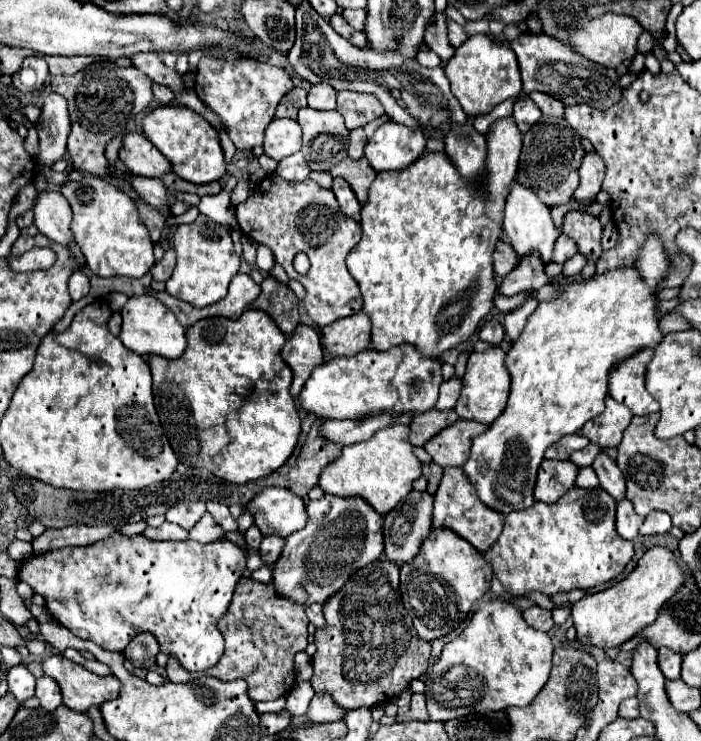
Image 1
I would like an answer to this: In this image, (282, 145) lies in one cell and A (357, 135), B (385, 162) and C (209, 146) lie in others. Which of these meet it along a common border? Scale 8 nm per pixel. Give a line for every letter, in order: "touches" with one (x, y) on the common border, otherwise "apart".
A: apart
B: apart
C: apart

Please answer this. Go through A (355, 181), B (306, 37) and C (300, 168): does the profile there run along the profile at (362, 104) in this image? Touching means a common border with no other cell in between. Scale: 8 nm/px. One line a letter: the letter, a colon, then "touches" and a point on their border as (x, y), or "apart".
A: apart
B: touches (366, 92)
C: apart

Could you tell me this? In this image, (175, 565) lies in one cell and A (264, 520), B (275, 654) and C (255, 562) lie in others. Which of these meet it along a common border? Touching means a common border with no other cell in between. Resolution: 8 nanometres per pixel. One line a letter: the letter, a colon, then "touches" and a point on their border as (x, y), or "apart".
A: apart
B: touches (220, 631)
C: touches (246, 557)

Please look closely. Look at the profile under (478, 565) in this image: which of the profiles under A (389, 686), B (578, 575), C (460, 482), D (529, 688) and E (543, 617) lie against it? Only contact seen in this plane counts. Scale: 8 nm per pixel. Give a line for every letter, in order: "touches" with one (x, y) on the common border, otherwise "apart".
A: touches (406, 609)
B: touches (489, 564)
C: touches (460, 536)
D: touches (476, 604)
E: apart

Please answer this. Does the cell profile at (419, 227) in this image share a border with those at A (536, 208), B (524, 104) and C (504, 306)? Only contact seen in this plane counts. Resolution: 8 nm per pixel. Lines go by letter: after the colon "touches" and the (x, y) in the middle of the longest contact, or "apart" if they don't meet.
A: touches (504, 209)
B: touches (516, 124)
C: touches (493, 301)

